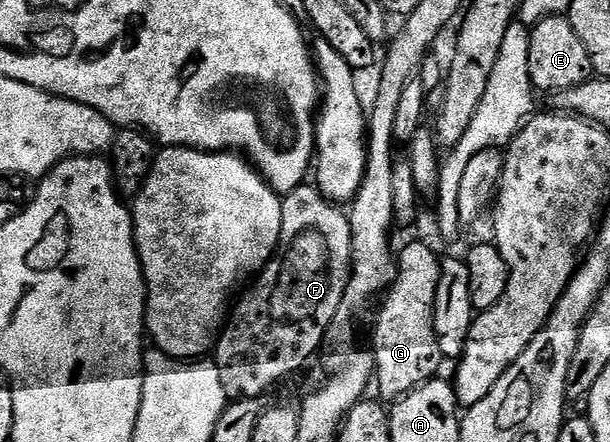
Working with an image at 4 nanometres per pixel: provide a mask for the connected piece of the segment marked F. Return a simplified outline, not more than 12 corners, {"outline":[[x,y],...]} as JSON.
{"outline":[[282,199],[276,254],[214,348],[229,400],[325,346],[352,276],[347,214]]}

